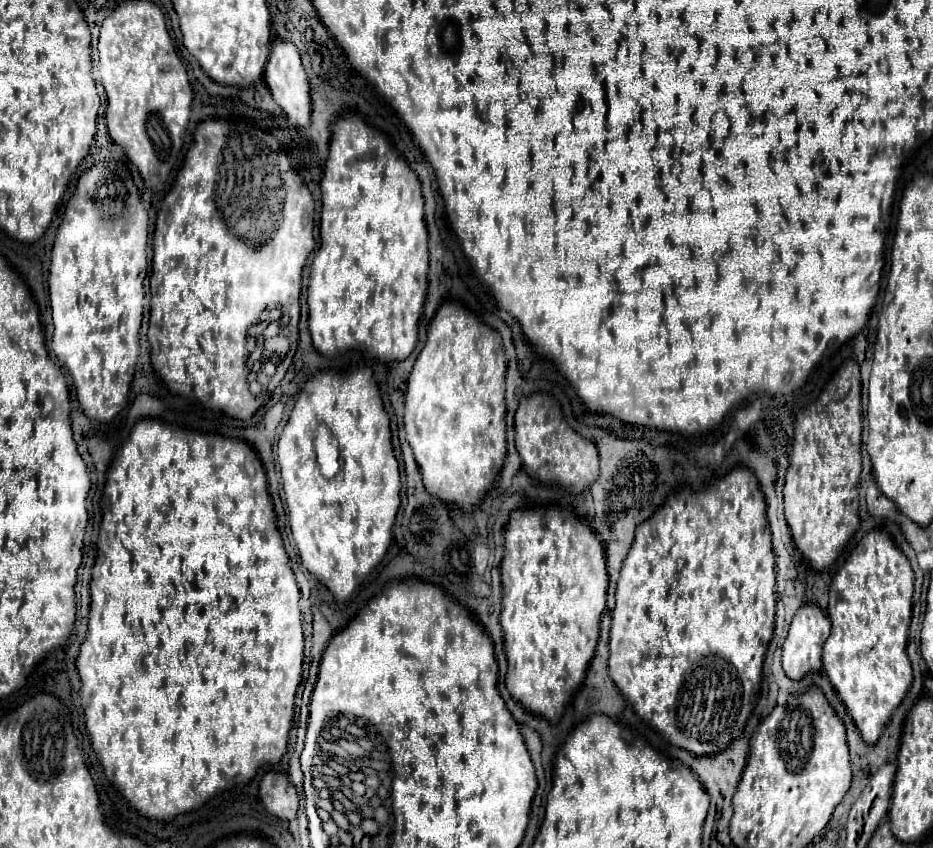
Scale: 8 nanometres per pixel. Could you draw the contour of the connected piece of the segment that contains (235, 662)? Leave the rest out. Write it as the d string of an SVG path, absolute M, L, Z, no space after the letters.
M141 420L131 430L129 440L120 447L107 472L101 510L103 520L91 580L89 632L77 656L85 728L105 776L127 800L127 804L149 820L167 822L179 814L201 808L215 794L225 792L239 782L253 780L257 768L263 764L281 762L287 752L289 730L295 716L295 694L303 670L303 626L299 610L301 590L287 562L287 552L275 524L263 464L249 442L213 434L193 434L161 420Z

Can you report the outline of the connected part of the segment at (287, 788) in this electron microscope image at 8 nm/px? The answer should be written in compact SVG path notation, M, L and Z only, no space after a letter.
M269 772L261 780L261 800L269 814L281 820L295 820L299 808L299 796L295 786L289 782L285 774Z

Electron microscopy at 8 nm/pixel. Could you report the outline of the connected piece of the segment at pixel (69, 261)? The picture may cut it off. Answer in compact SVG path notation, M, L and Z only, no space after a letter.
M109 160L109 162L101 162L95 164L93 168L89 168L77 182L77 190L73 194L73 198L67 204L63 222L57 230L57 238L53 244L53 256L51 256L51 270L49 270L49 302L51 302L51 310L53 310L53 342L51 348L57 354L59 362L69 370L69 374L73 376L73 382L77 386L77 398L81 408L85 410L85 414L91 420L97 422L105 422L109 424L125 406L129 400L129 388L131 388L131 380L135 374L135 366L137 366L137 356L139 356L139 328L141 328L141 314L143 314L143 298L145 298L145 290L143 290L143 282L147 276L147 212L141 204L141 196L137 186L133 184L131 172L125 168L125 164Z

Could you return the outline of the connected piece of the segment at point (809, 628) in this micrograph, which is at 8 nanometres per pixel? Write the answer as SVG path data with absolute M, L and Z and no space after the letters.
M819 606L799 608L783 644L783 668L791 680L803 680L809 672L821 670L823 642L829 638L829 632L829 618Z

